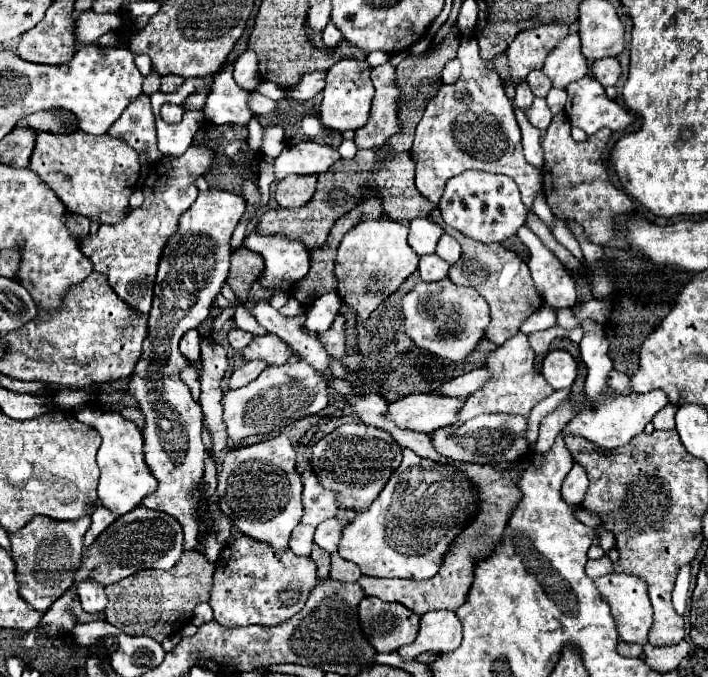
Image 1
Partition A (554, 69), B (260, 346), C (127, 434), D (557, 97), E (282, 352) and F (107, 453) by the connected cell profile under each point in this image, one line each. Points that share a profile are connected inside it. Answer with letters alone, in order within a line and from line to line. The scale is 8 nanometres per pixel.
A
B E
C F
D

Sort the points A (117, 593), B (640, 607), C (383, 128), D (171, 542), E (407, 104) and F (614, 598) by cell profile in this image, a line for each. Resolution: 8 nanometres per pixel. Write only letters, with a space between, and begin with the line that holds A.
A
B F
C
D
E

